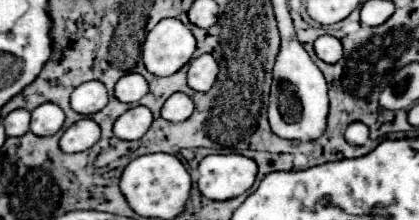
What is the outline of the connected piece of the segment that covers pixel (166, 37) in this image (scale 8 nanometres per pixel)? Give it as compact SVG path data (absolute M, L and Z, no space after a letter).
M176 18L158 22L142 44L142 60L150 74L172 76L178 72L194 54L194 34Z

